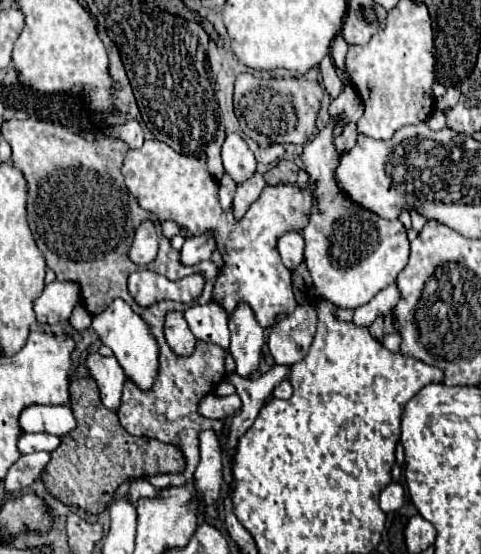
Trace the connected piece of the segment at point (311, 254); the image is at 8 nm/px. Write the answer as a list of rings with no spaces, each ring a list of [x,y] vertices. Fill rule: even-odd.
[[[346,85],[342,95],[332,101],[330,123],[306,143],[302,153],[304,171],[308,171],[308,175],[314,179],[316,187],[312,185],[312,189],[318,199],[310,215],[310,223],[302,235],[306,239],[306,265],[314,279],[318,297],[342,309],[356,309],[366,305],[378,291],[396,281],[398,273],[408,263],[410,241],[406,239],[406,229],[400,221],[384,221],[382,231],[382,219],[346,199],[346,195],[342,195],[334,183],[332,169],[338,165],[340,157],[332,145],[332,129],[338,113],[344,113],[346,121],[358,121],[362,117],[362,99],[352,85]]]

